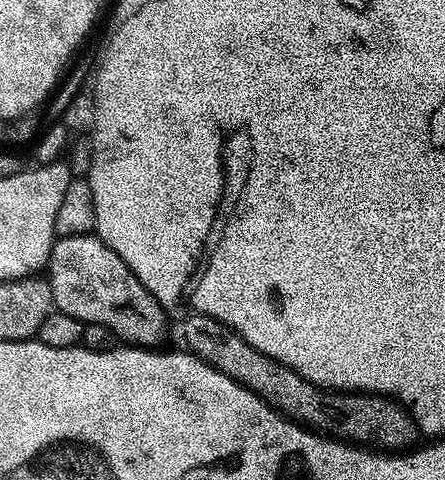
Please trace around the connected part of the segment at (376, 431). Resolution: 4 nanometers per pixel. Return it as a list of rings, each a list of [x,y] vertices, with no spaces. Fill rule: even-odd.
[[[191,312],[186,316],[188,318],[179,326],[183,342],[187,345],[184,347],[202,362],[209,363],[213,369],[258,394],[271,405],[272,410],[279,411],[284,418],[326,432],[348,444],[378,448],[383,452],[399,452],[414,447],[420,441],[419,427],[398,402],[382,394],[342,394],[320,390],[285,364],[257,352],[257,348],[241,340],[241,336],[237,336],[237,332],[225,324],[204,314]]]

